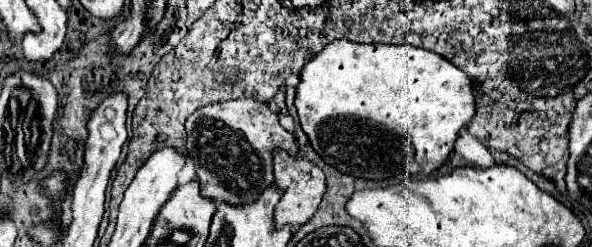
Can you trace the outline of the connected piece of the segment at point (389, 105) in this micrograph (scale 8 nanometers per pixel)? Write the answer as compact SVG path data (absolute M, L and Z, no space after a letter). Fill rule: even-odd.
M337 39L305 63L299 79L295 107L313 149L331 167L359 179L431 175L449 159L459 131L475 117L471 79L445 57L411 45L363 45Z

